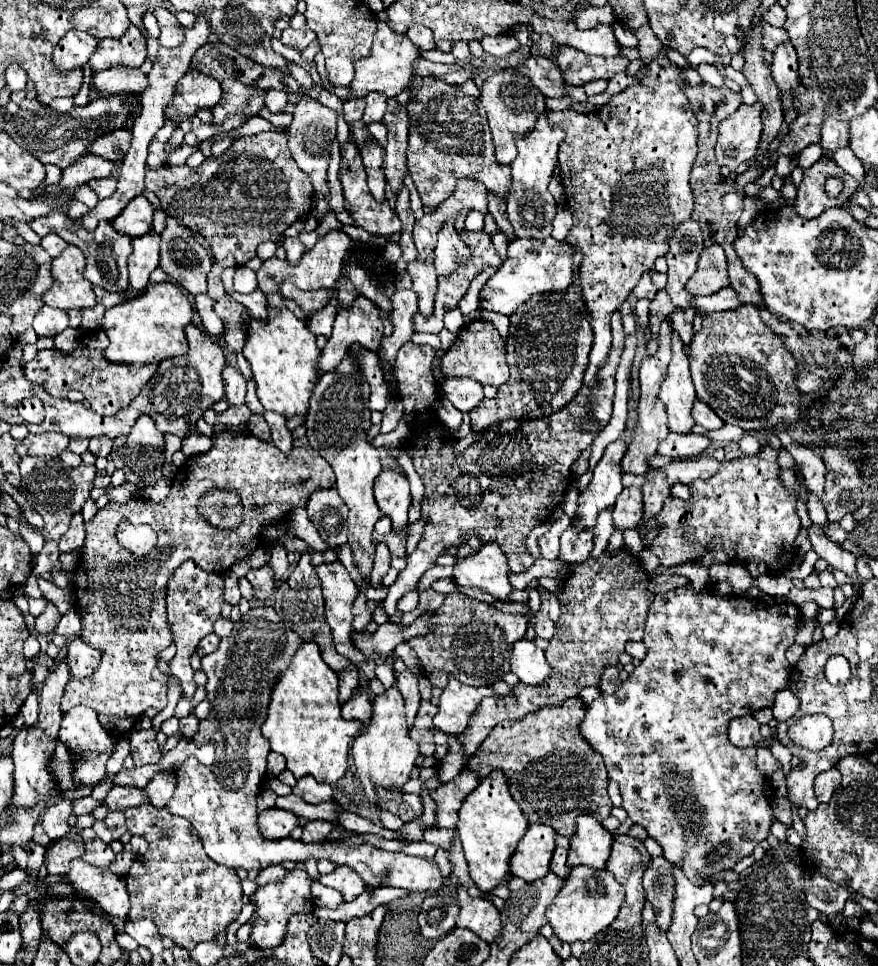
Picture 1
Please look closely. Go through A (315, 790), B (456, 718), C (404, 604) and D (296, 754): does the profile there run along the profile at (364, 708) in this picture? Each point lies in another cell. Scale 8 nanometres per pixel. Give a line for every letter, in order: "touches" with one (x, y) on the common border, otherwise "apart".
A: apart
B: apart
C: apart
D: touches (351, 719)

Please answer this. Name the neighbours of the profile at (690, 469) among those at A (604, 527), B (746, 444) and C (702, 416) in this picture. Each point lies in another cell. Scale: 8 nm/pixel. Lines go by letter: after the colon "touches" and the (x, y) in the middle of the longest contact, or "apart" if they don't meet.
A: apart
B: apart
C: apart

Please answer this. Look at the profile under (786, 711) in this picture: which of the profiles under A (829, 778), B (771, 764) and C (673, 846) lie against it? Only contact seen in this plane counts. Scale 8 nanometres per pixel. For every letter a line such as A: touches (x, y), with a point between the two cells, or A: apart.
A: apart
B: apart
C: touches (776, 694)

